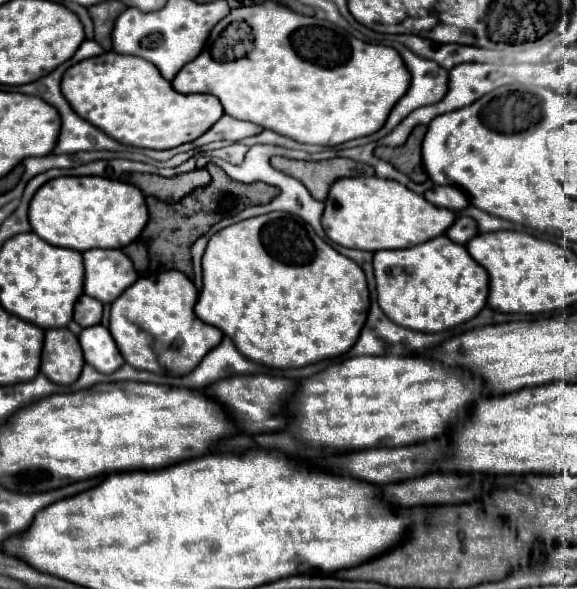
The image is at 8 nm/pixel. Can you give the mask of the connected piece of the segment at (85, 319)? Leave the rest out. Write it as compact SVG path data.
M82 294L76 302L76 308L74 308L74 320L82 328L88 328L88 326L100 324L100 318L102 318L102 302Z

